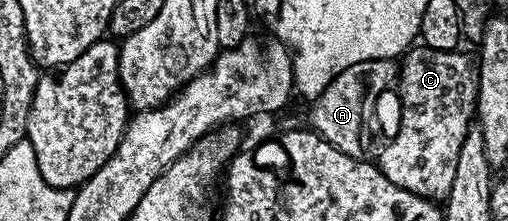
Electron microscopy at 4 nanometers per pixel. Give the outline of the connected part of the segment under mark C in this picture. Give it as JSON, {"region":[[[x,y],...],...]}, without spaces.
{"region":[[[416,44],[403,55],[398,66],[400,127],[397,128],[392,143],[378,157],[378,165],[390,184],[398,184],[398,188],[406,188],[406,192],[414,192],[423,198],[447,199],[450,188],[454,188],[454,168],[458,168],[458,152],[462,152],[462,140],[466,140],[474,118],[477,67],[473,59],[471,62],[466,55],[460,53],[459,49],[435,50]]]}

